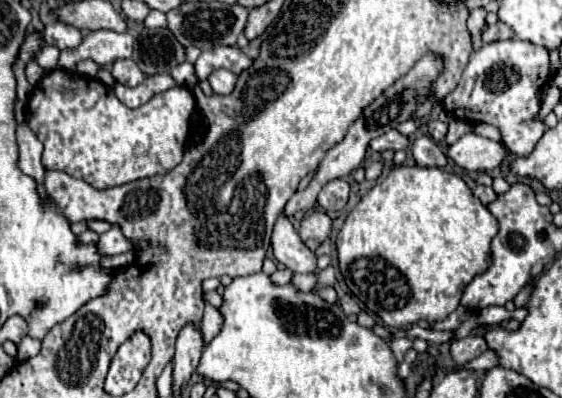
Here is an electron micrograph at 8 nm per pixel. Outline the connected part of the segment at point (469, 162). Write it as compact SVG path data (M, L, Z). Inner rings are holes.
M473 132L461 136L455 144L449 146L447 156L461 168L471 172L487 172L499 166L507 154L503 142L493 142L489 138L477 136Z

